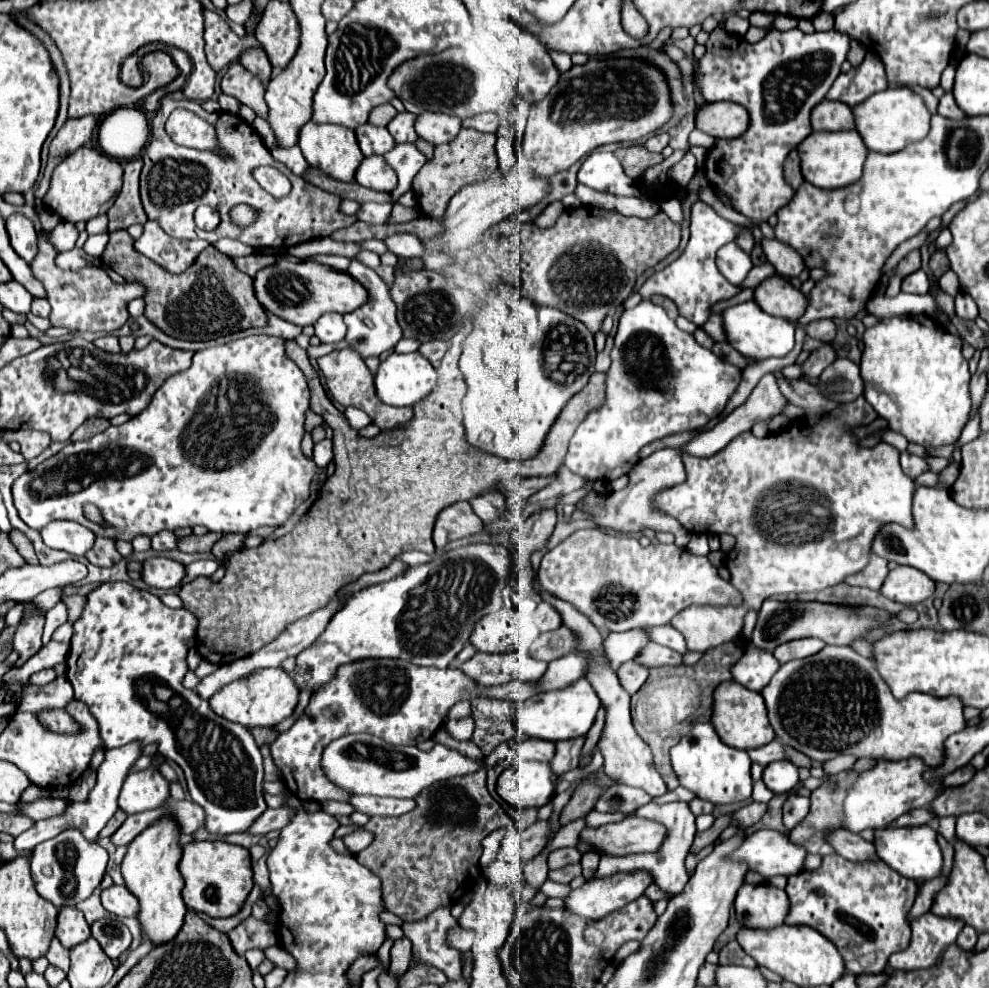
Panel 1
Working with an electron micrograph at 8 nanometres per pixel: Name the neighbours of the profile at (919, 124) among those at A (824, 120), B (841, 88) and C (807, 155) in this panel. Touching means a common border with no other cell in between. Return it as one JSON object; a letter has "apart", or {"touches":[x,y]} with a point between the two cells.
{"A":{"touches":[853,118]},"B":{"touches":[869,97]},"C":{"touches":[862,139]}}

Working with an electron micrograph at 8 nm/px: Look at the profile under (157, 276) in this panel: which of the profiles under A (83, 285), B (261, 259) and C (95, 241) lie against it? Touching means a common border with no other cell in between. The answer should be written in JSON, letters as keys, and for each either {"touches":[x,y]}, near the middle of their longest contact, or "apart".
{"A":{"touches":[141,285]},"B":{"touches":[240,270]},"C":{"touches":[106,245]}}

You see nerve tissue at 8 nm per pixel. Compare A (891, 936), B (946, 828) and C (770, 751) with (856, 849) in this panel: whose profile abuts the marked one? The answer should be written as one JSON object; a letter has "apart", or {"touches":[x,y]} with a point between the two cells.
{"A":{"touches":[853,861]},"B":"apart","C":"apart"}

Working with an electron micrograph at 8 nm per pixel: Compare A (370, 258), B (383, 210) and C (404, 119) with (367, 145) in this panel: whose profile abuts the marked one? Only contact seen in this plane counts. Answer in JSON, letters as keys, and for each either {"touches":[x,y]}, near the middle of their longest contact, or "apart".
{"A":"apart","B":"apart","C":{"touches":[391,135]}}

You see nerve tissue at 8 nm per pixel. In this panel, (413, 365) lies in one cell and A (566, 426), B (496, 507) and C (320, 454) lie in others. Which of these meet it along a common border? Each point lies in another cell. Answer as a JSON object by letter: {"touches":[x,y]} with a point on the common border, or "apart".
{"A":{"touches":[423,398]},"B":"apart","C":"apart"}

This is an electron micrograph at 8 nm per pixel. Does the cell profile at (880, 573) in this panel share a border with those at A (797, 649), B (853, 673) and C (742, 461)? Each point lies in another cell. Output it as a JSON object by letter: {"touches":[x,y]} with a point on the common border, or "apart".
{"A":"apart","B":"apart","C":{"touches":[859,571]}}

